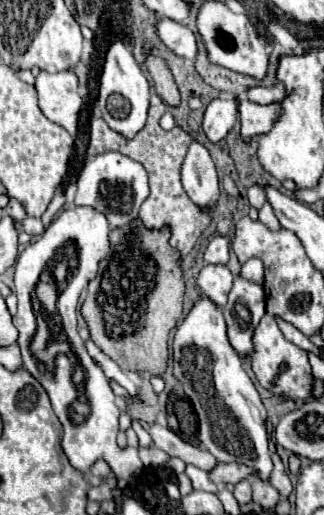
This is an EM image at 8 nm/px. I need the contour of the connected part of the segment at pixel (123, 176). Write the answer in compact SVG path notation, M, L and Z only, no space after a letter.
M102 153L94 159L86 161L78 177L78 191L76 191L76 205L92 205L100 209L112 227L126 225L128 221L138 217L140 205L148 197L148 175L146 169L134 161L130 161L122 153Z

